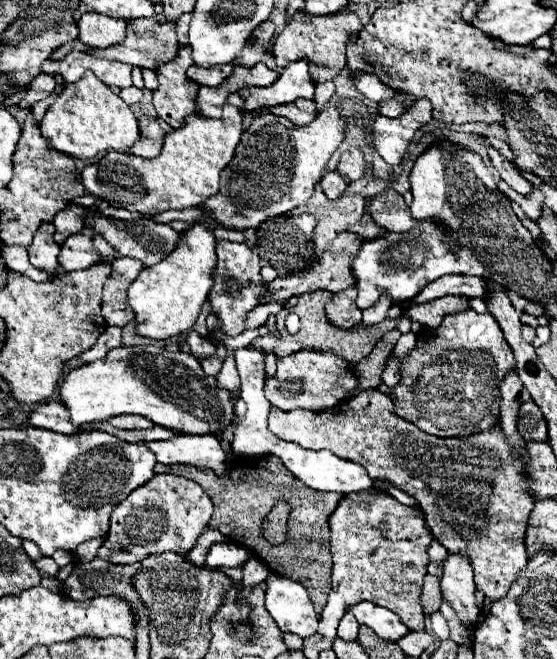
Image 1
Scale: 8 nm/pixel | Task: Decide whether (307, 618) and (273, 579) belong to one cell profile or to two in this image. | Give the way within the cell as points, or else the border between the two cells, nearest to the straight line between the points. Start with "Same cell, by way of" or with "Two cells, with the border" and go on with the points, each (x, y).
Same cell, by way of (305, 619), (295, 604)

